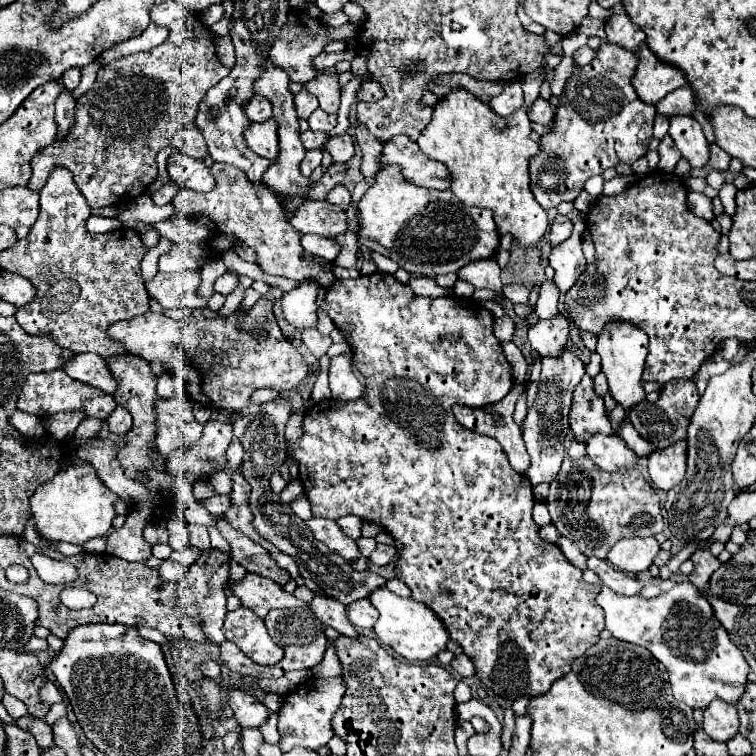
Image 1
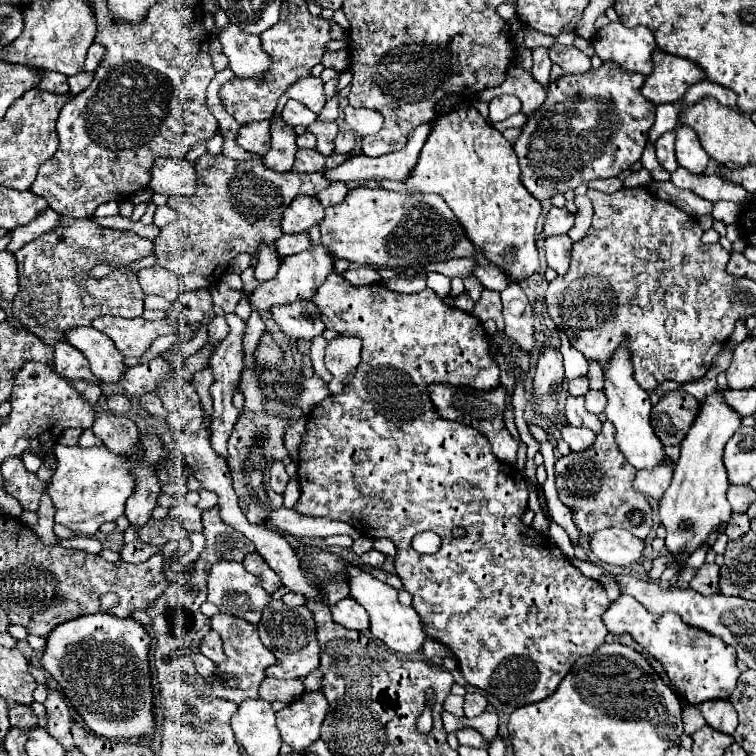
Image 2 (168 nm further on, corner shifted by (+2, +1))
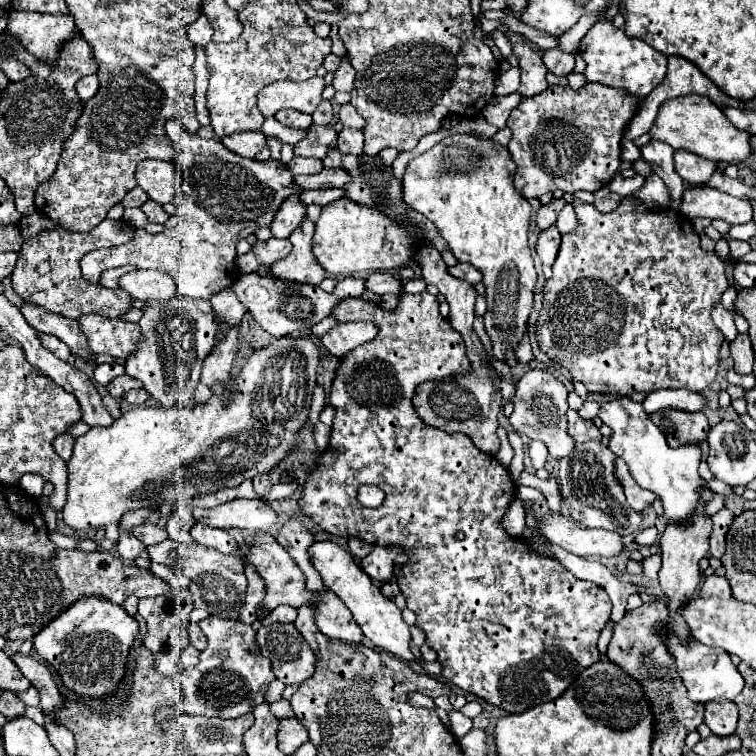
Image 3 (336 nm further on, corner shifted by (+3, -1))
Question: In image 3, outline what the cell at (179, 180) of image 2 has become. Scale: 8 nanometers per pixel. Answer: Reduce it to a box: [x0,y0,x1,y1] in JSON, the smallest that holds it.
[134,160,176,204]

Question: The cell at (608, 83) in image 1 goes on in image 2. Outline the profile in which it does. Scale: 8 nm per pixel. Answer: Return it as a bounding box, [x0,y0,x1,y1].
[515,62,655,202]

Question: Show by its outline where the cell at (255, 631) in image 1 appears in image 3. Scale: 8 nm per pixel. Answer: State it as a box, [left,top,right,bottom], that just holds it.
[176,616,276,718]

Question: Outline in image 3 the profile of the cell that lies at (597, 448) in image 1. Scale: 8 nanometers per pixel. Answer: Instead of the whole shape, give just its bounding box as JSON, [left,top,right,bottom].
[508,370,576,458]

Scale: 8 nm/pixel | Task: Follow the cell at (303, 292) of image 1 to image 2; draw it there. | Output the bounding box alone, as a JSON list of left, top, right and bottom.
[249,244,333,310]

